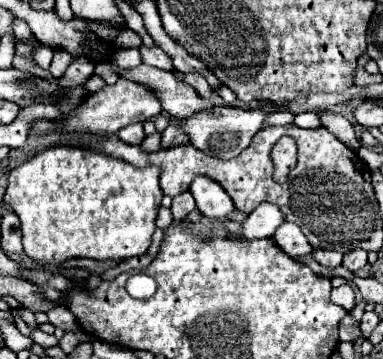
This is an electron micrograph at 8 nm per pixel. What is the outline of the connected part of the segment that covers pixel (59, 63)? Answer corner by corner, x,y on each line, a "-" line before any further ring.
56,50
54,60
52,60
52,66
50,66
50,72
52,72
54,78
62,78
64,76
64,72
68,68
68,58
72,58
72,56
68,56
68,52

